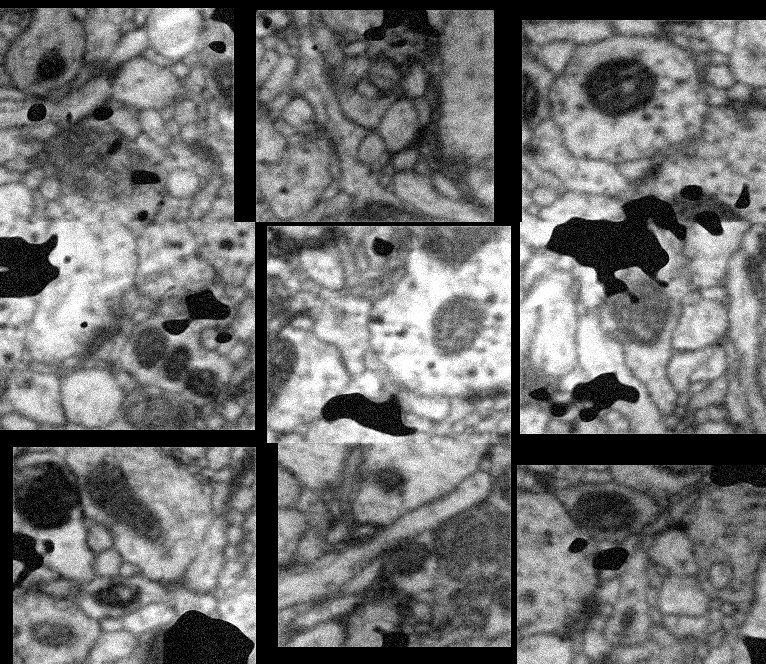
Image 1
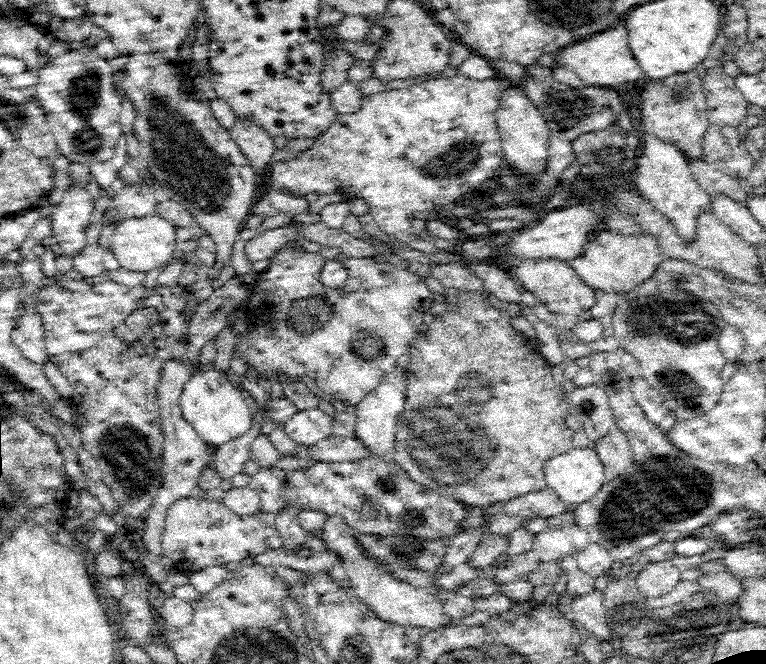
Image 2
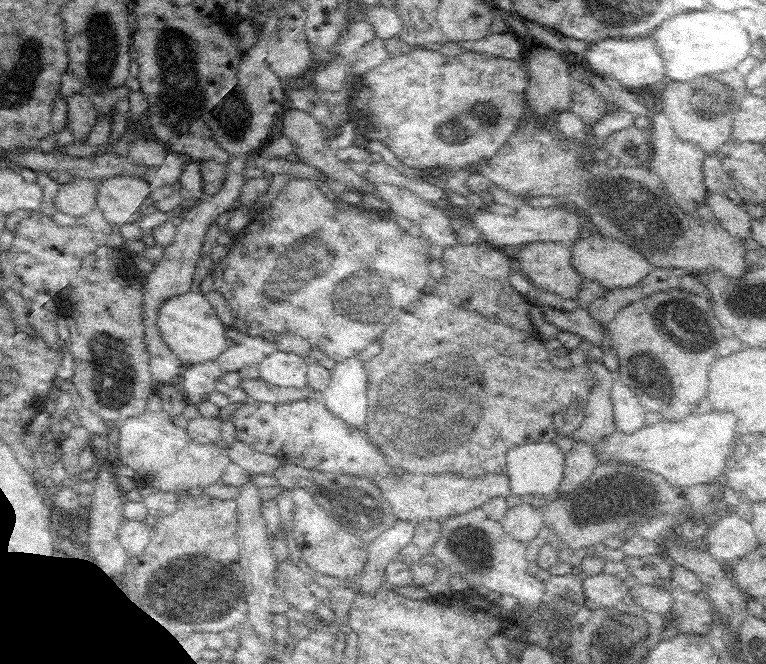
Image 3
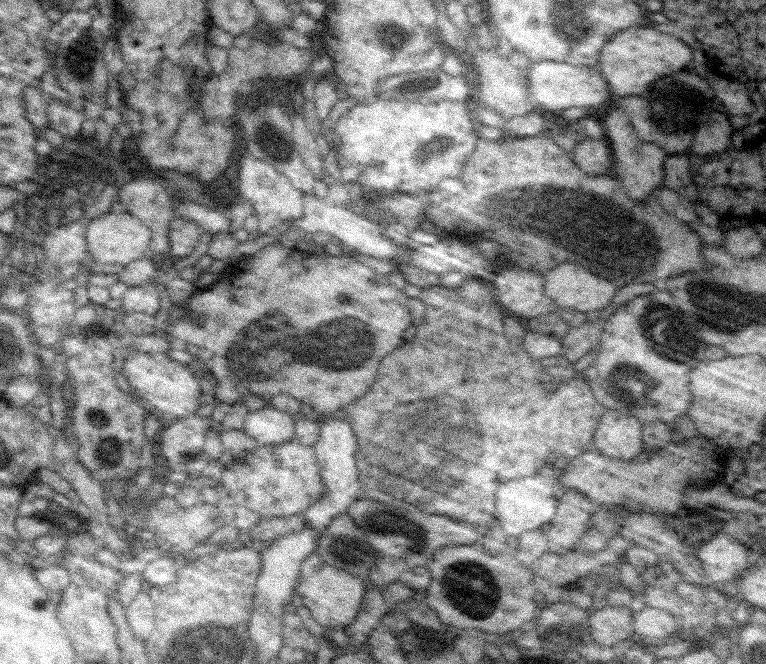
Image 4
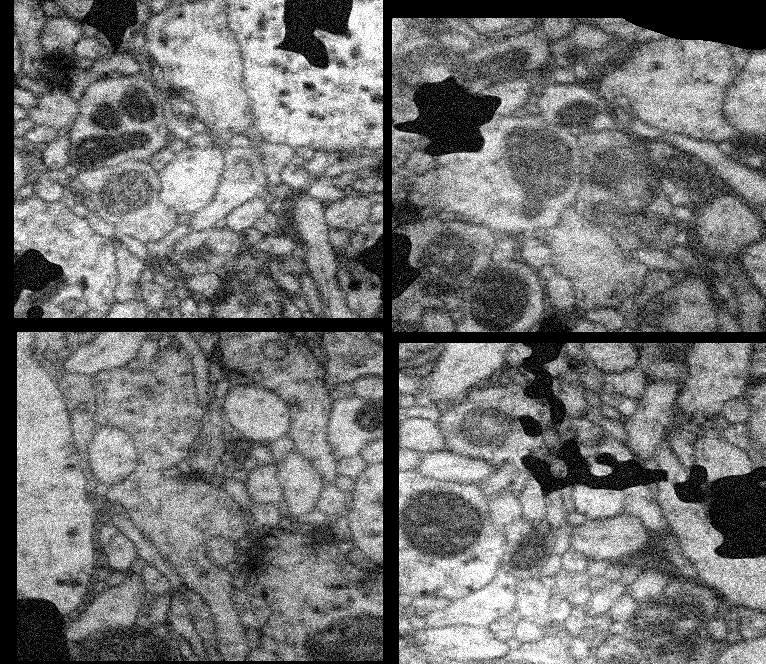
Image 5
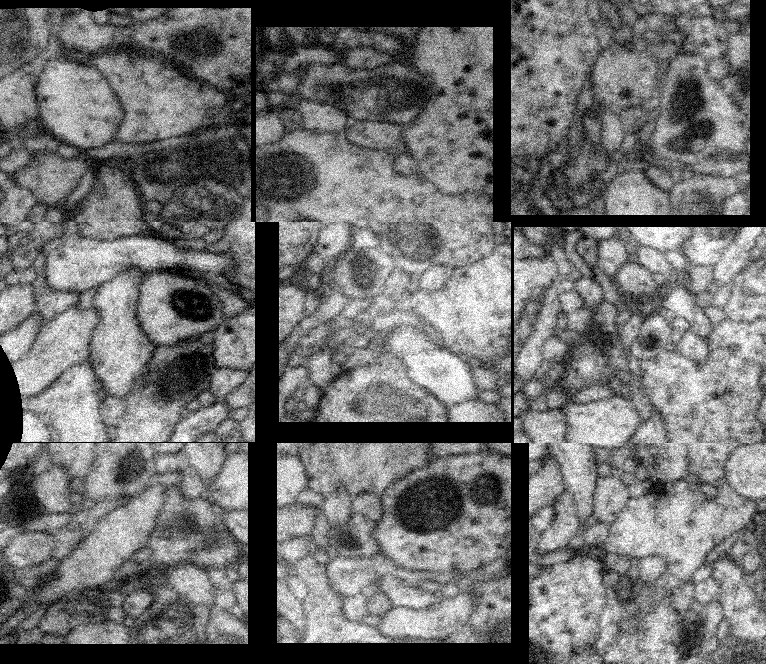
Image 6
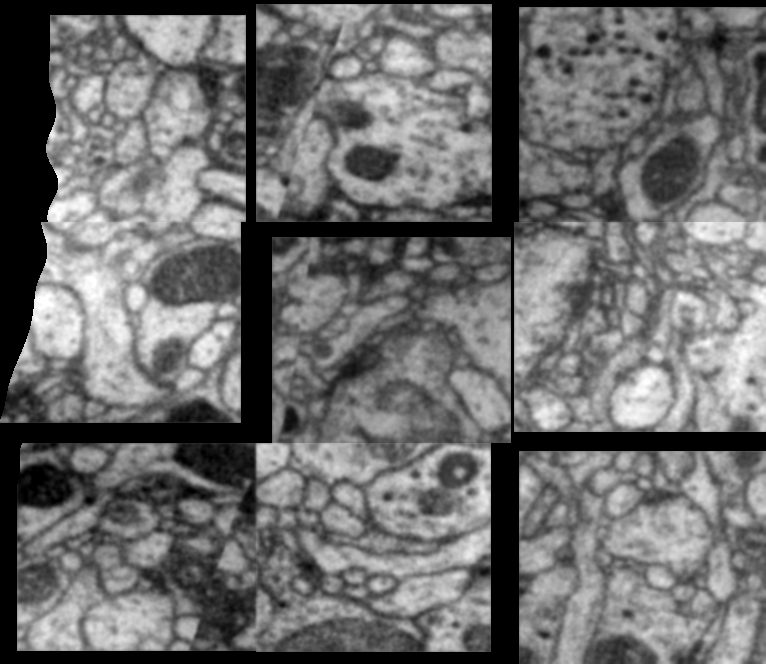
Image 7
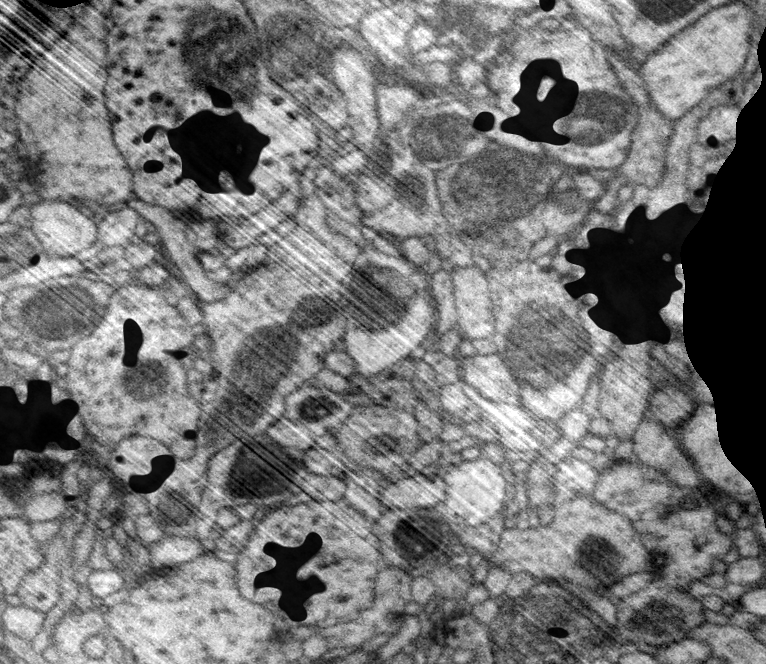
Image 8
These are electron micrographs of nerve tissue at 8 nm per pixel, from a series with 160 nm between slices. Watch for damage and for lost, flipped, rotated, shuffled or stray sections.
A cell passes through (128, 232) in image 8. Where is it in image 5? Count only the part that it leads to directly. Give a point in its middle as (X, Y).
(244, 180)

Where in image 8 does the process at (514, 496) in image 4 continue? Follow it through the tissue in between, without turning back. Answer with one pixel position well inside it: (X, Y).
(476, 491)

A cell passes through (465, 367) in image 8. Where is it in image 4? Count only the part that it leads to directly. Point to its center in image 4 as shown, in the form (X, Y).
(520, 291)

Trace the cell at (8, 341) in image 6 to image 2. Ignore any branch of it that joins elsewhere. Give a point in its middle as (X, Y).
(728, 211)

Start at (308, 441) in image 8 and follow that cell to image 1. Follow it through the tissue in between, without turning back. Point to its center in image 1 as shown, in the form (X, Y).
(152, 615)

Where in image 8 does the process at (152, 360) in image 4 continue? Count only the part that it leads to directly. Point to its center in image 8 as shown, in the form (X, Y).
(138, 462)

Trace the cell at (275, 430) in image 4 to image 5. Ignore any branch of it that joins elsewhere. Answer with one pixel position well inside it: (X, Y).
(353, 423)

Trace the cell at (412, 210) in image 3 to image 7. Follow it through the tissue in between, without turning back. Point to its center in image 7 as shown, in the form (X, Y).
(336, 351)

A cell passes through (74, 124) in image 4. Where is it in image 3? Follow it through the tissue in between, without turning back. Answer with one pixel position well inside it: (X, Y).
(83, 117)

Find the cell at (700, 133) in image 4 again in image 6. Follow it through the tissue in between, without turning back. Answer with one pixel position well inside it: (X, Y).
(50, 178)

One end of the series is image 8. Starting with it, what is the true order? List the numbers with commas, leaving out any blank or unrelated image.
8, 1, 5, 6, 7, 2, 3, 4

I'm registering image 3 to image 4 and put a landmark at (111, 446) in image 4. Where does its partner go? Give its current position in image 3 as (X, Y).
(118, 376)

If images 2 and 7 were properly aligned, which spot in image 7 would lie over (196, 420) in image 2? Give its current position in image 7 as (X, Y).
(670, 399)

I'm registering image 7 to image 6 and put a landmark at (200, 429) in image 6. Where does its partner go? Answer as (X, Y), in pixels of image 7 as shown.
(225, 329)

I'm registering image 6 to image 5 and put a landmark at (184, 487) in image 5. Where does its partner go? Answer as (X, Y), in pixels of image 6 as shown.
(681, 499)

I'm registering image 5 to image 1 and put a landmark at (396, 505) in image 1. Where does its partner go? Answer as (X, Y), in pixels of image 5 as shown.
(713, 134)

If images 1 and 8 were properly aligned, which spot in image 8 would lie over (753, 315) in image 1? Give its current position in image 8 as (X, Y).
(429, 362)

